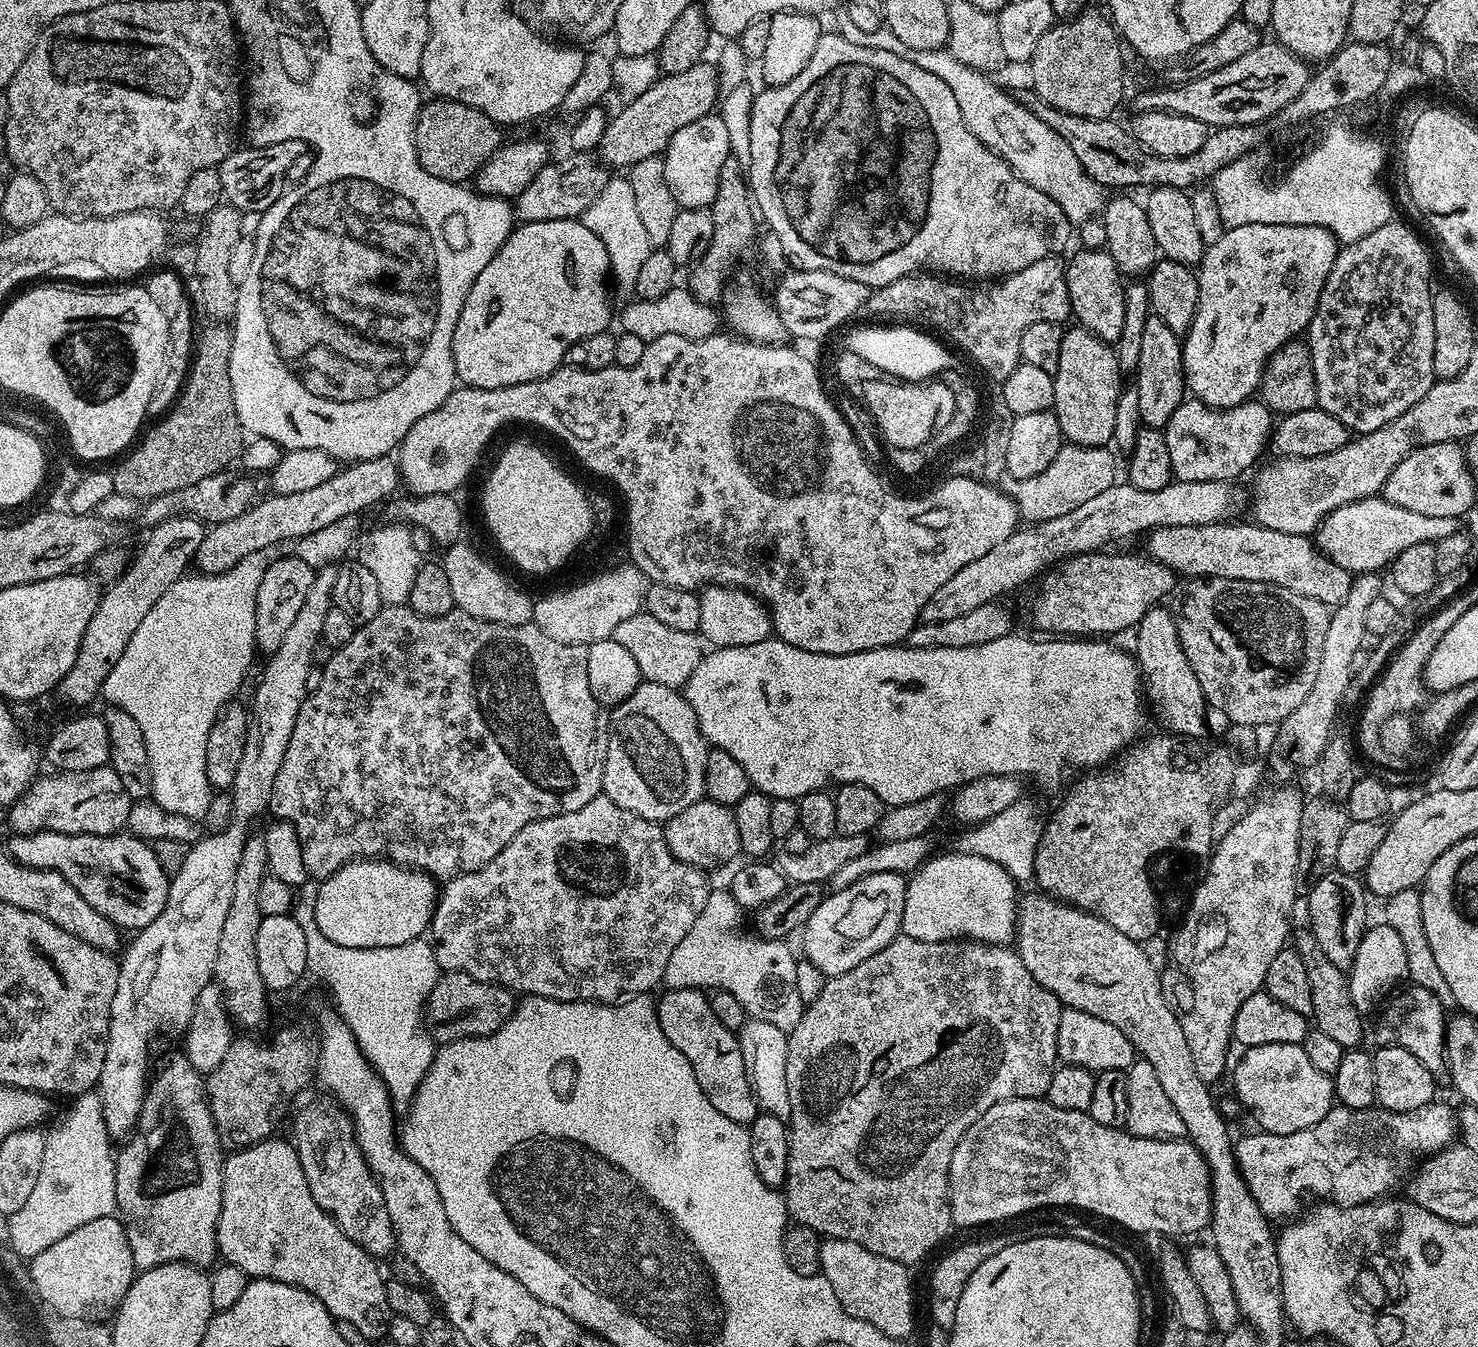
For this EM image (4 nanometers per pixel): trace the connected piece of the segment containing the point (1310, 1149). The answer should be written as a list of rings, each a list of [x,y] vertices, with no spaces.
[[[1433,1102],[1427,1104],[1425,1108],[1419,1108],[1414,1112],[1395,1112],[1394,1110],[1386,1110],[1379,1106],[1363,1108],[1362,1110],[1354,1110],[1343,1106],[1334,1106],[1330,1110],[1330,1114],[1326,1114],[1326,1118],[1322,1118],[1322,1122],[1318,1122],[1312,1128],[1306,1130],[1298,1130],[1294,1134],[1286,1134],[1279,1136],[1278,1134],[1270,1134],[1269,1132],[1253,1131],[1253,1136],[1244,1136],[1235,1141],[1234,1147],[1236,1150],[1236,1162],[1240,1165],[1240,1173],[1244,1175],[1246,1186],[1250,1190],[1250,1194],[1258,1206],[1262,1210],[1262,1214],[1267,1216],[1269,1221],[1277,1222],[1276,1220],[1284,1220],[1283,1222],[1291,1221],[1293,1218],[1299,1217],[1302,1212],[1300,1203],[1303,1202],[1304,1196],[1320,1196],[1321,1201],[1347,1206],[1350,1204],[1369,1204],[1371,1200],[1379,1200],[1387,1197],[1388,1192],[1400,1180],[1400,1156],[1404,1160],[1412,1160],[1415,1156],[1419,1158],[1427,1158],[1434,1152],[1440,1152],[1453,1143],[1458,1136],[1458,1112],[1454,1107],[1451,1108],[1448,1104],[1440,1104],[1441,1102]]]

